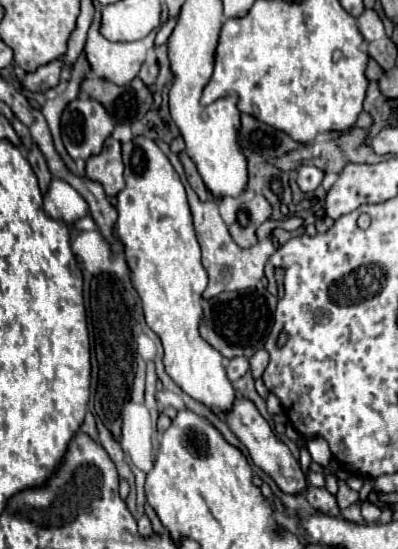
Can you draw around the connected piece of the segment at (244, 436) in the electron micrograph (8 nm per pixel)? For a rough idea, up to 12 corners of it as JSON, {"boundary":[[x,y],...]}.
{"boundary":[[251,401],[225,415],[249,457],[287,495],[307,477]]}

